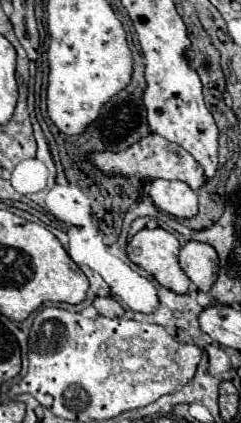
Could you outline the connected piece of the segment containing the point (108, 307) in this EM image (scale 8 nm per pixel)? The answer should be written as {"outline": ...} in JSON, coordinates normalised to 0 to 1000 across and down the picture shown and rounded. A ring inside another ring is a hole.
{"outline":[[[465,700],[448,704],[398,704],[382,714],[382,723],[440,752],[506,752],[515,747],[515,728],[498,723],[498,714],[481,714]]]}

